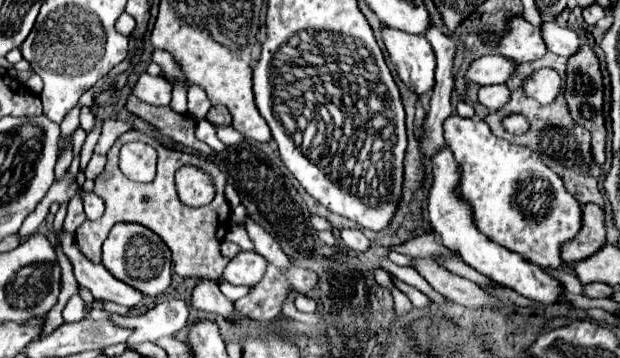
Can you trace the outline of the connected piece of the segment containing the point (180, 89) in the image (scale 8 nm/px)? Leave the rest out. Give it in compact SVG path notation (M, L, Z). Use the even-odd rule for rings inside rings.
M155 50L153 52L153 62L157 62L161 66L161 76L173 86L173 98L171 98L171 108L175 112L187 112L187 90L189 90L189 82L187 76L181 68L181 64L165 50Z

